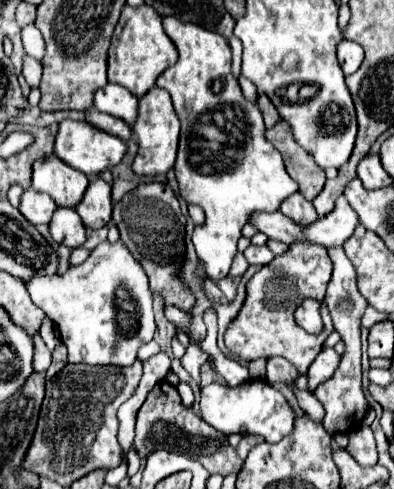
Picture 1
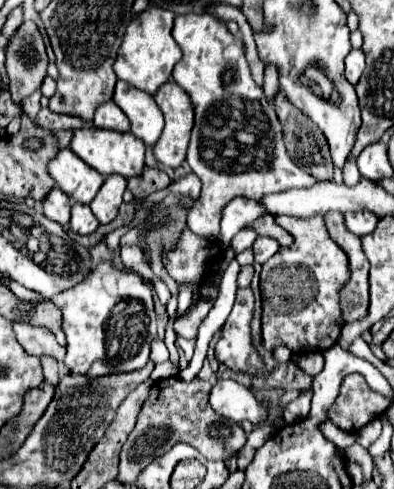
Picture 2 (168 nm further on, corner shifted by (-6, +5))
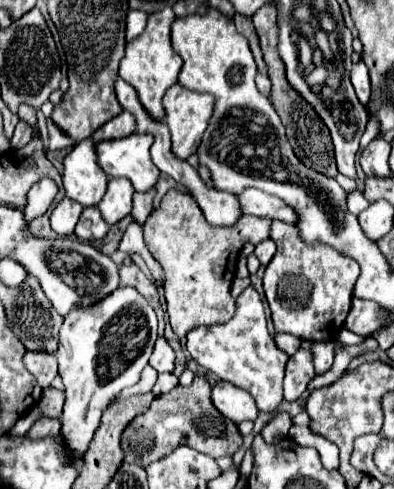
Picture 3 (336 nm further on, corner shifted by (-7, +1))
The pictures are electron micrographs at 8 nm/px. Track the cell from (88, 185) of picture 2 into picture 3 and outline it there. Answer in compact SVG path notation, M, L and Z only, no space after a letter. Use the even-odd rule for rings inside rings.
M93 139L81 141L65 157L63 185L67 197L83 207L93 207L103 199L107 191L107 175L95 159Z

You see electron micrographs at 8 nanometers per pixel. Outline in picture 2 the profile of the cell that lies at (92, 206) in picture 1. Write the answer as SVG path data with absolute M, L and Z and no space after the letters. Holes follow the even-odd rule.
M122 175L106 177L104 187L100 187L98 195L90 203L90 209L94 211L100 225L108 225L116 217L124 189L126 189L126 179Z

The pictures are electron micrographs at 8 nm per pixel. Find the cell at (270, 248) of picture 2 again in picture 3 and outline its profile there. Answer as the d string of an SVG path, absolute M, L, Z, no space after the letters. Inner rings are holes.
M271 239L259 243L259 245L255 247L255 255L257 255L257 259L261 261L261 265L265 267L265 265L271 261L271 257L275 255L275 243L273 243Z

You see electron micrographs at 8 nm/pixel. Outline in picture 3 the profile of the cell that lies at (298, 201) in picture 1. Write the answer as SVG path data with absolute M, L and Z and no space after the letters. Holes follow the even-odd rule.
M277 219L271 223L271 239L277 245L277 253L267 265L263 287L275 331L287 331L305 341L335 339L351 309L351 293L359 277L359 265L355 259L345 257L323 243L305 245L299 239L295 225Z

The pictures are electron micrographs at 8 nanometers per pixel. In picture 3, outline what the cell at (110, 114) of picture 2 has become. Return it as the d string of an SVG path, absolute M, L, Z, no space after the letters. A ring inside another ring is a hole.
M123 111L121 115L107 121L103 127L99 127L99 131L95 131L95 135L91 139L95 143L101 143L101 141L107 141L107 139L127 137L131 133L135 133L135 117L129 111Z

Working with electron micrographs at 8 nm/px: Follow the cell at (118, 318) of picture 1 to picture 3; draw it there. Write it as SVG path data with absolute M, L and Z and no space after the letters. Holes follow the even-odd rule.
M121 287L101 303L79 307L65 317L59 337L59 375L65 385L65 407L61 441L73 457L65 457L67 465L81 465L89 449L103 409L127 385L139 381L141 371L149 363L157 339L157 317L143 295L131 287Z

